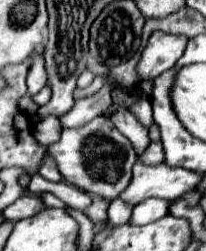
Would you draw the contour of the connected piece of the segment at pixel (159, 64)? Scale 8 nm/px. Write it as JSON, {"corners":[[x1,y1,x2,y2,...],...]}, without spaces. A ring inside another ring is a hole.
{"corners":[[155,31,137,63,137,75,141,81,153,81,163,71,171,69,183,55,187,39,183,35,169,35,165,31]]}

